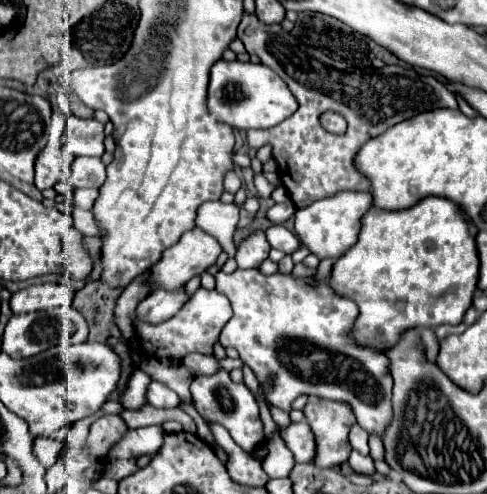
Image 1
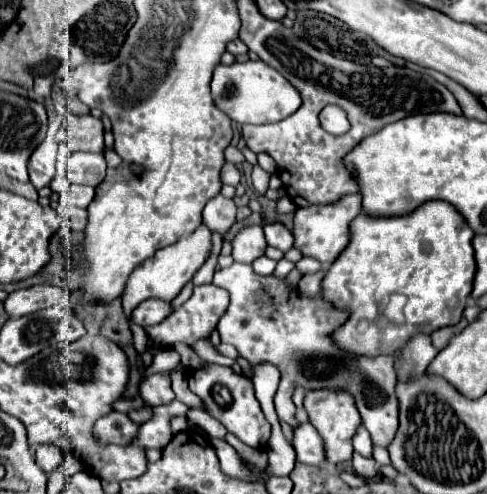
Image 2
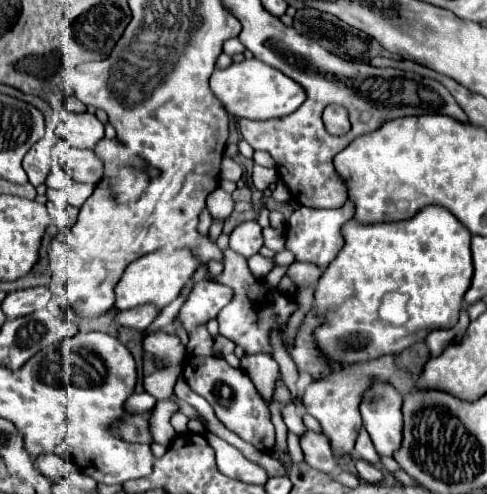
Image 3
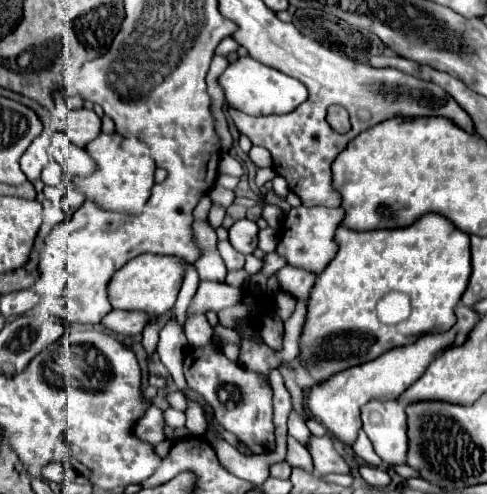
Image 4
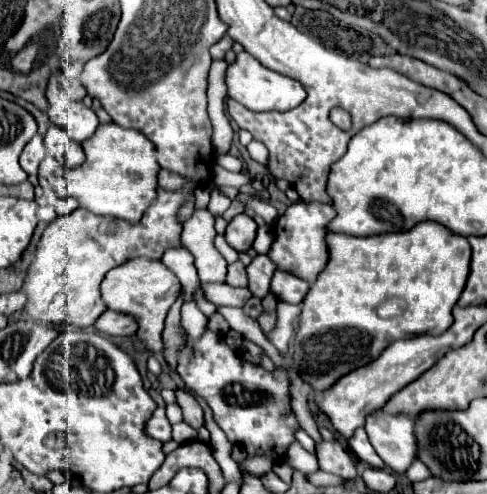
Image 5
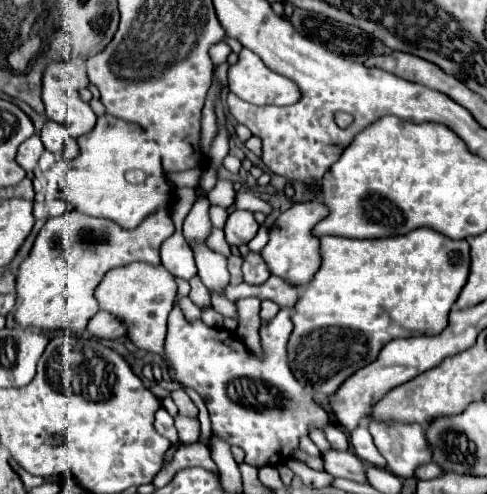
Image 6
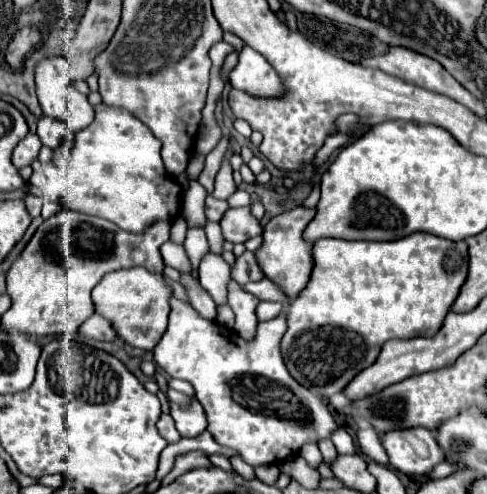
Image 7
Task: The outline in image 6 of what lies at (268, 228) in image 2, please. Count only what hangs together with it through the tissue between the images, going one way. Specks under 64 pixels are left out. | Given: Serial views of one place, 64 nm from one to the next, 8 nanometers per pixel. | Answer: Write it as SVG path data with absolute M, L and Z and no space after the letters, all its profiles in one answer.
M260 226L258 234L248 242L248 248L250 248L252 252L260 252L266 242L268 242L268 228L266 228L266 226Z

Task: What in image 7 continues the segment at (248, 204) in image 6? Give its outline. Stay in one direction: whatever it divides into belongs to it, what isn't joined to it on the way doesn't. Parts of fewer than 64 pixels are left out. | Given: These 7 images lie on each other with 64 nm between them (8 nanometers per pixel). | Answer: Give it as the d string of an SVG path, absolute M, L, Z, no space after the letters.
M238 188L230 198L228 198L230 206L248 206L250 204L250 194L242 188Z

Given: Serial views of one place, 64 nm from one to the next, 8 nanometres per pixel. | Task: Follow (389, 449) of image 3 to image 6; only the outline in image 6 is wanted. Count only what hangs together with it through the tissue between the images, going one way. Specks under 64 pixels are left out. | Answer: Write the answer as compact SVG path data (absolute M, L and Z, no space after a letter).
M370 422L376 448L384 454L388 468L400 478L412 478L422 464L434 462L432 448L420 424L376 424Z

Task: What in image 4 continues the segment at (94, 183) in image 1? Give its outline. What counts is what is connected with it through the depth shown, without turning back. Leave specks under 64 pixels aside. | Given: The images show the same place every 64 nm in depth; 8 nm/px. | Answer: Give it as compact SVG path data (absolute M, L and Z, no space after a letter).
M72 148L72 154L66 162L66 174L70 176L80 176L80 174L92 174L94 172L94 164L92 164L92 158L86 154L84 148Z

